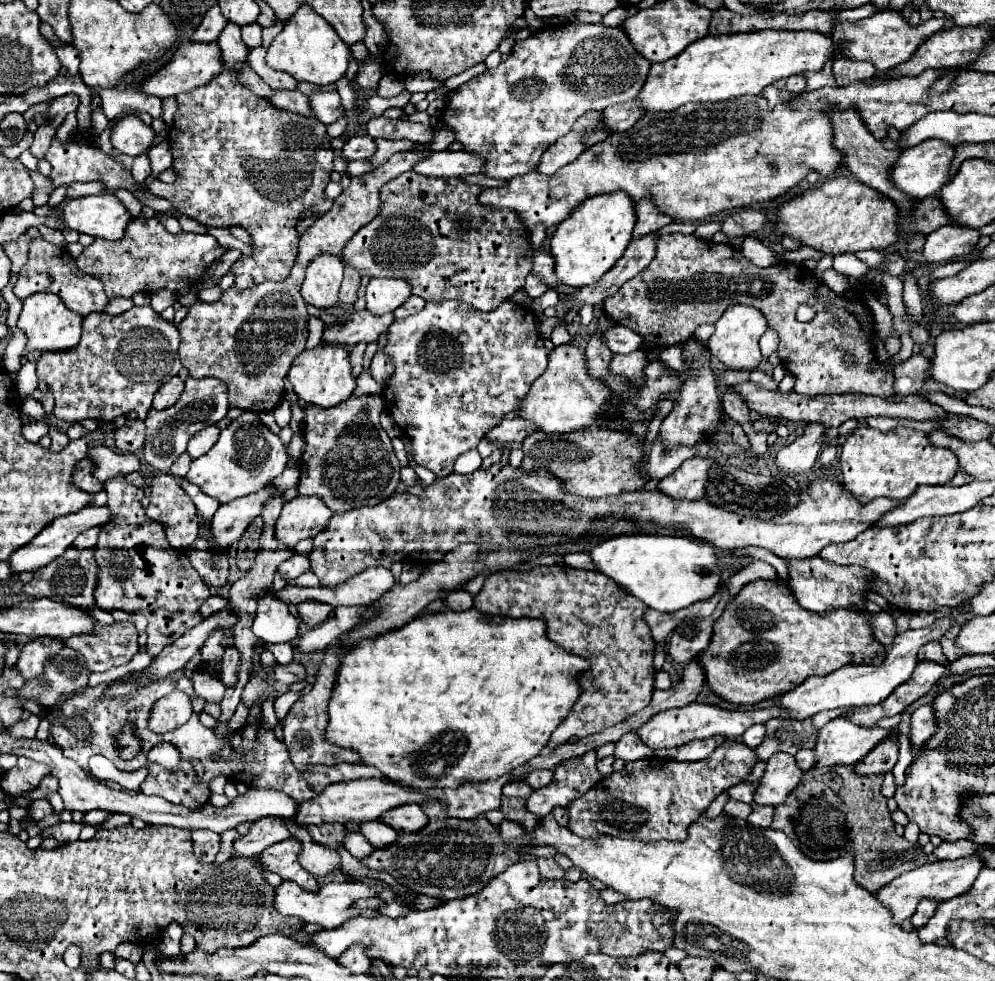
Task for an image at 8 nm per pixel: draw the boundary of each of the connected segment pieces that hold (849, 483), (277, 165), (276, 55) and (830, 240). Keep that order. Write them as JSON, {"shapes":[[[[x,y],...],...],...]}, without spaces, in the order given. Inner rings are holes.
{"shapes":[[[[858,426],[842,444],[840,470],[846,490],[850,490],[860,502],[866,504],[878,496],[904,500],[922,484],[948,484],[958,472],[958,458],[948,448],[932,446],[926,432],[912,428],[880,432],[868,426]]],[[[224,68],[222,74],[212,78],[206,86],[190,92],[182,92],[178,98],[178,110],[174,114],[174,126],[168,134],[170,152],[174,158],[174,184],[162,184],[154,180],[148,190],[160,198],[166,198],[180,214],[214,228],[244,228],[252,238],[252,254],[240,256],[232,266],[234,286],[246,290],[248,286],[266,280],[284,280],[294,266],[298,254],[296,226],[302,222],[302,214],[312,210],[312,216],[320,216],[330,210],[332,200],[324,196],[324,188],[334,172],[334,150],[328,142],[326,126],[320,120],[296,116],[274,108],[268,100],[258,98],[238,82],[236,72]]],[[[300,6],[300,10],[292,16],[284,30],[274,38],[268,48],[266,64],[274,70],[288,72],[298,82],[310,82],[316,86],[334,84],[344,78],[350,62],[350,48],[340,40],[340,36],[332,30],[332,26],[318,16],[310,6]]],[[[846,176],[830,178],[822,186],[810,188],[802,196],[798,196],[790,202],[784,202],[778,208],[776,220],[778,220],[776,224],[778,224],[780,234],[786,234],[804,246],[810,246],[814,250],[820,250],[820,252],[832,254],[832,256],[856,254],[860,250],[870,250],[870,248],[886,250],[888,246],[892,246],[898,240],[898,234],[900,234],[898,232],[898,208],[896,208],[896,204],[888,196],[880,194],[878,190],[864,186],[856,178],[846,178]]]]}

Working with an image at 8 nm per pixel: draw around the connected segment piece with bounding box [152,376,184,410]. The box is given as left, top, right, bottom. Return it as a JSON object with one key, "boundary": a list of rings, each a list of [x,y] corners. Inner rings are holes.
{"boundary":[[[174,376],[170,382],[166,382],[164,386],[160,386],[160,390],[156,392],[152,408],[154,410],[166,410],[168,406],[176,404],[176,400],[182,394],[182,390],[184,390],[184,382],[178,376]]]}

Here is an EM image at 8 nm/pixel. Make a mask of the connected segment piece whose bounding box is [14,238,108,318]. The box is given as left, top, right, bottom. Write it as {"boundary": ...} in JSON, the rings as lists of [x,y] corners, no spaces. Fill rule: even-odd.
{"boundary":[[[34,240],[30,244],[30,254],[28,254],[28,262],[22,266],[20,274],[18,274],[18,282],[14,284],[14,294],[24,300],[32,294],[38,292],[52,292],[58,294],[60,300],[76,314],[80,314],[82,318],[92,314],[92,312],[104,312],[104,306],[108,304],[108,296],[104,294],[104,286],[100,282],[100,278],[92,278],[90,274],[84,274],[82,270],[76,270],[76,260],[64,250],[58,248],[46,240]]]}

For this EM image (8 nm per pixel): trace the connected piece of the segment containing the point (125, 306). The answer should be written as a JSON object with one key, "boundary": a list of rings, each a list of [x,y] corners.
{"boundary":[[[116,298],[116,300],[112,300],[112,302],[106,306],[106,312],[112,314],[112,316],[116,316],[116,314],[122,314],[122,312],[130,310],[132,306],[134,306],[134,304],[132,304],[130,298]]]}

